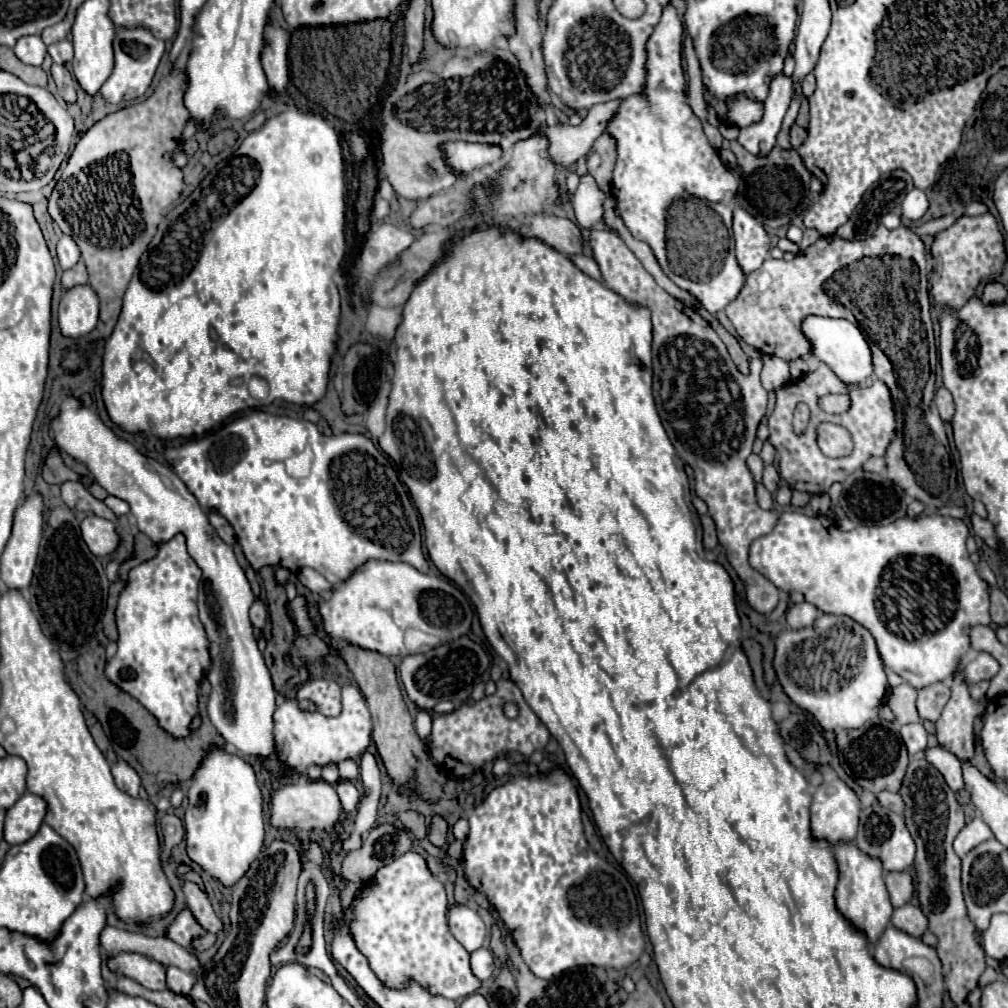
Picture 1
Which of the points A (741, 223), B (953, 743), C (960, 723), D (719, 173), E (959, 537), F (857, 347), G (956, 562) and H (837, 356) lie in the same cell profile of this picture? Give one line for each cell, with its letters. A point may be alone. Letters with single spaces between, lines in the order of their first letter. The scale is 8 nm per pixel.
A
B C
D
E G
F H

